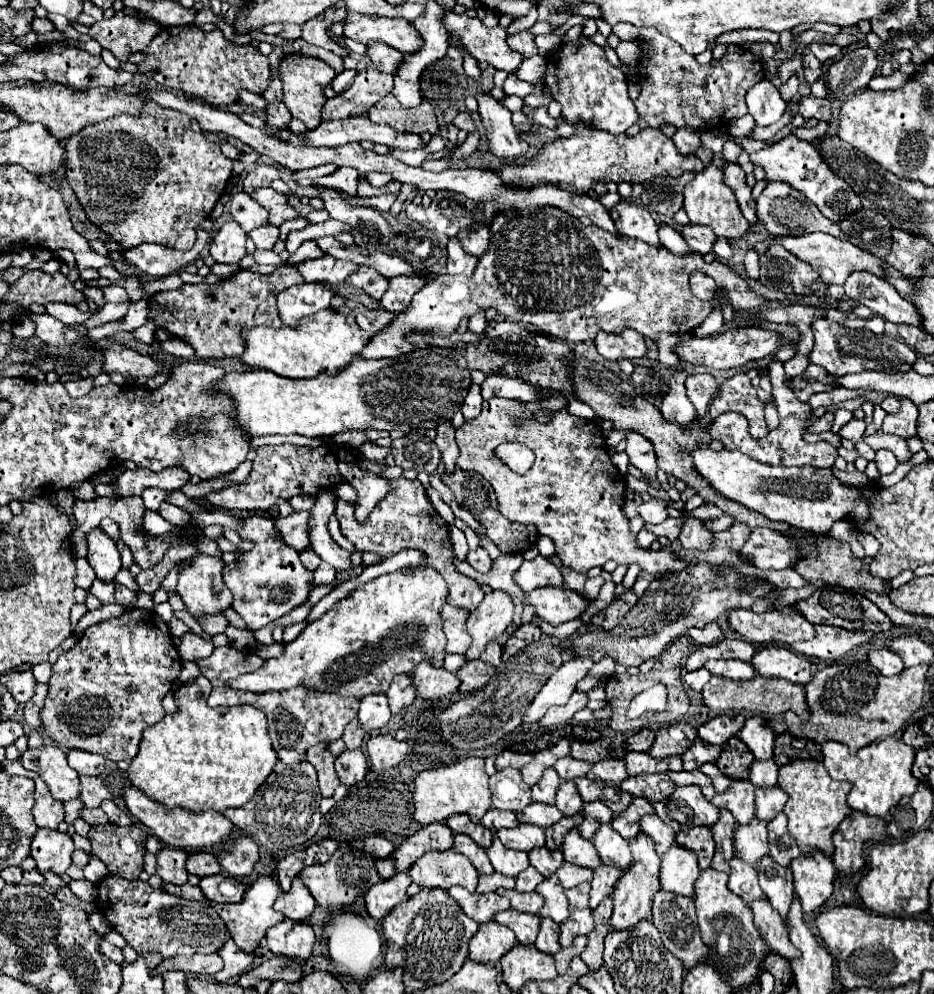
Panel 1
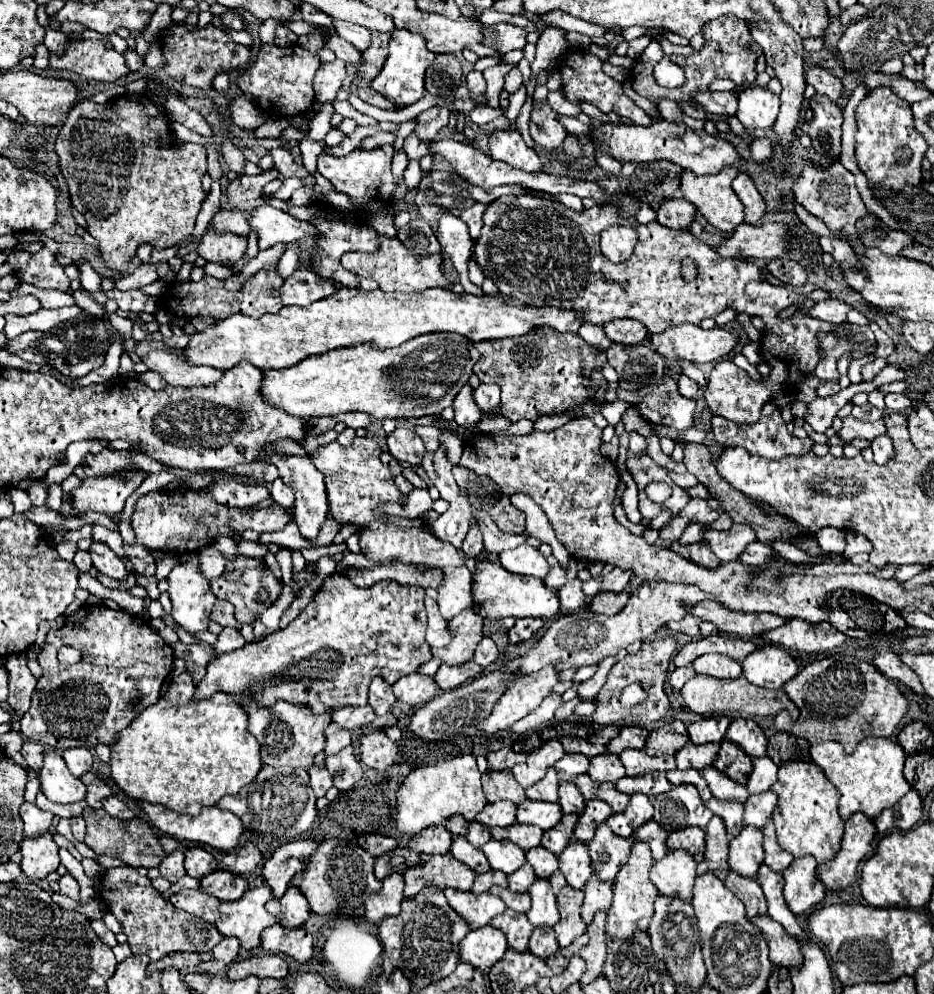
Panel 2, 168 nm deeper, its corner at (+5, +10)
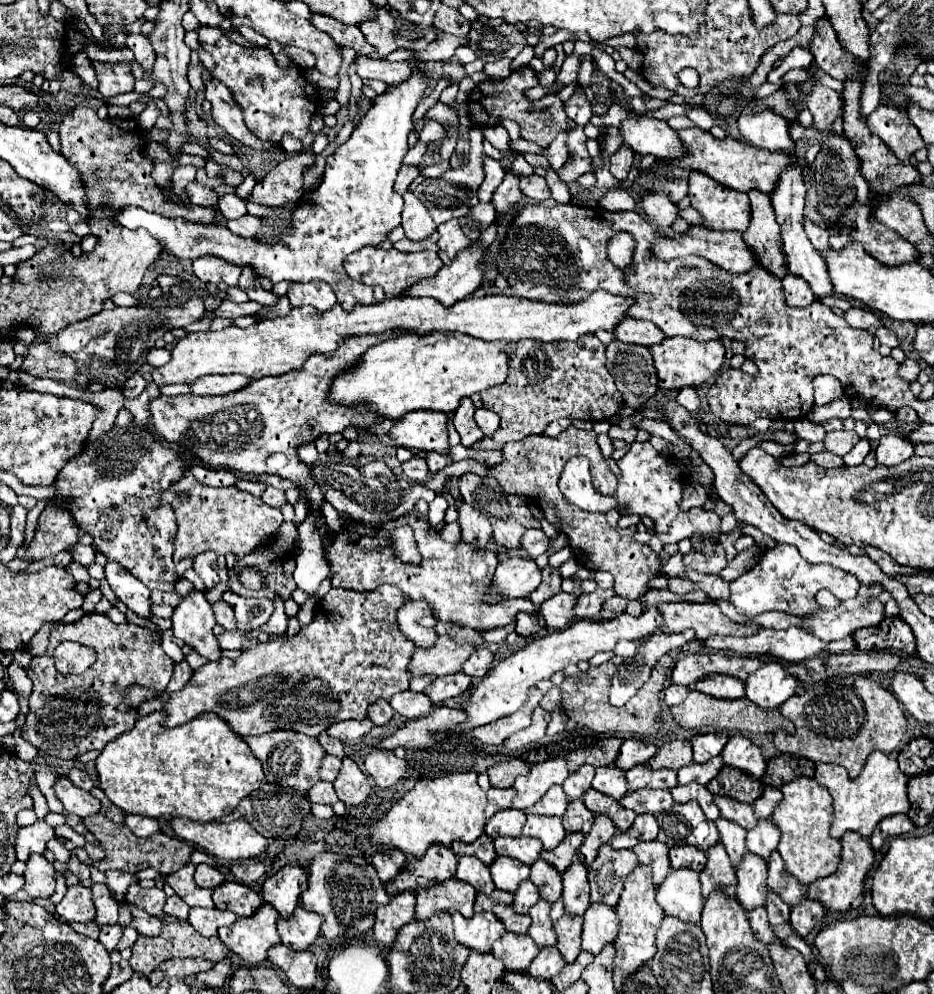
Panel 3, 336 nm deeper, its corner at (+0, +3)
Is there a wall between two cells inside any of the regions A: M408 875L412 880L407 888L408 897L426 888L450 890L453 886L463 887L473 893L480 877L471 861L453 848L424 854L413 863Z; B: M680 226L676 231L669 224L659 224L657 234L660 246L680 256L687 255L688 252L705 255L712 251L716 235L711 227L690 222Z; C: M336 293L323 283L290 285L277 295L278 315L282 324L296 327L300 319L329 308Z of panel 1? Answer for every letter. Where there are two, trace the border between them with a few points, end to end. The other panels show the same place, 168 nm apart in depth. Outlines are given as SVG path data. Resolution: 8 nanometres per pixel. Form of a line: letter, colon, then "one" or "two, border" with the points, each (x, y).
A: one
B: two, border (678, 230), (683, 241), (692, 251)
C: one

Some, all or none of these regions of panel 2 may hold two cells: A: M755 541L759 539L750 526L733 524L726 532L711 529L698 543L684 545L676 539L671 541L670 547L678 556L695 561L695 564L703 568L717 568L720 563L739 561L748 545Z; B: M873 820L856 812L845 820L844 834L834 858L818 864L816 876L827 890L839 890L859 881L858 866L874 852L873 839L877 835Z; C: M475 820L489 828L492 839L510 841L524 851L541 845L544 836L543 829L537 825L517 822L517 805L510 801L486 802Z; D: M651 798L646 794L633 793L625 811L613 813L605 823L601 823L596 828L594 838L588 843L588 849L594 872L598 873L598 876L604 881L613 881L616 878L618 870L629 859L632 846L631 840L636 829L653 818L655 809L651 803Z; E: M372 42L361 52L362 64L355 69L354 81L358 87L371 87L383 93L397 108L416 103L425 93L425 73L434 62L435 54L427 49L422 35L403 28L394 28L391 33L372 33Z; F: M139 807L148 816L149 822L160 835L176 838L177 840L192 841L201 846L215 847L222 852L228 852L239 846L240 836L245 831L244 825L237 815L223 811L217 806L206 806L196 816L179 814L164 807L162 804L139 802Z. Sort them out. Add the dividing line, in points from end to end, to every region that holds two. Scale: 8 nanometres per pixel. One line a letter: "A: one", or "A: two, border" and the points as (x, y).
A: two, border (702, 541), (709, 546), (710, 550), (721, 562)
B: one
C: two, border (516, 822), (514, 821), (505, 827), (491, 826), (489, 828)
D: two, border (606, 822), (618, 835), (631, 839)
E: two, border (391, 34), (386, 58), (377, 75), (370, 82), (371, 86)
F: one

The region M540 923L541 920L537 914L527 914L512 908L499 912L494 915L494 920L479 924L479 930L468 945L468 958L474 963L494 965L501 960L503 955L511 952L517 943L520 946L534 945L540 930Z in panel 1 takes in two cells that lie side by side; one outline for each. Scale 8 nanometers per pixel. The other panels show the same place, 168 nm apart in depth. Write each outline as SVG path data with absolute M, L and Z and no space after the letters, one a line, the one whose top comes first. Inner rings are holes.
M510 908L494 915L494 920L504 927L509 927L520 946L535 944L541 923L537 914L527 914Z
M492 920L489 923L479 924L479 930L476 935L471 938L468 945L468 958L474 963L494 965L501 960L503 955L507 954L507 952L511 952L511 949L513 949L515 945L517 945L517 942L513 931L511 931L509 927L504 927L495 920Z

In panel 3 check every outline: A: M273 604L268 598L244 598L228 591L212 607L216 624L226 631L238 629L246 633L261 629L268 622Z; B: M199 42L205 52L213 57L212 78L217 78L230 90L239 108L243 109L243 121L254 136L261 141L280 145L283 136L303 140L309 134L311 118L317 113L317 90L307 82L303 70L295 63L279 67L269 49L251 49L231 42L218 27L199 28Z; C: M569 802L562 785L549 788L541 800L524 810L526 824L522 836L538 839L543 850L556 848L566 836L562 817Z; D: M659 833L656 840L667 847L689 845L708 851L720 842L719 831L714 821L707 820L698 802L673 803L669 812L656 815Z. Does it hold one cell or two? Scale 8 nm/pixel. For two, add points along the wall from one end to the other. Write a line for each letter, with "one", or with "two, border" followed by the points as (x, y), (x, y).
A: two, border (221, 599), (231, 609), (236, 628)
B: one
C: two, border (526, 815), (539, 814), (561, 817)
D: one

